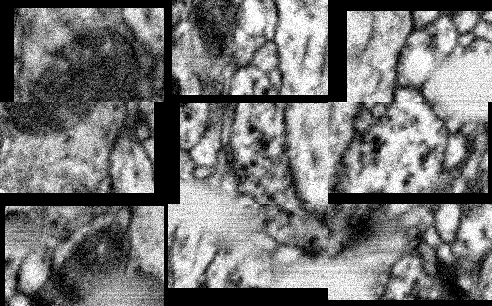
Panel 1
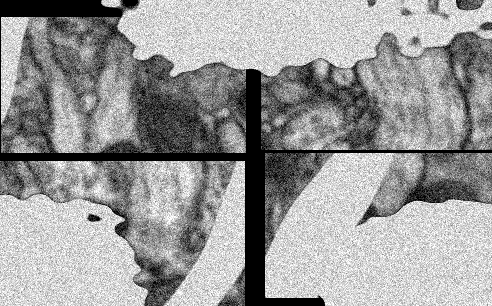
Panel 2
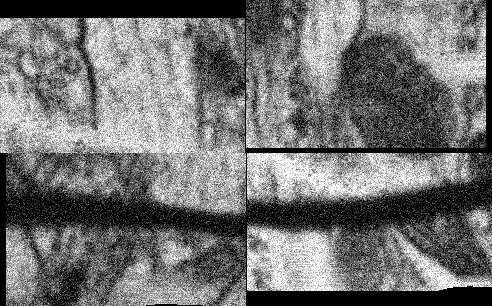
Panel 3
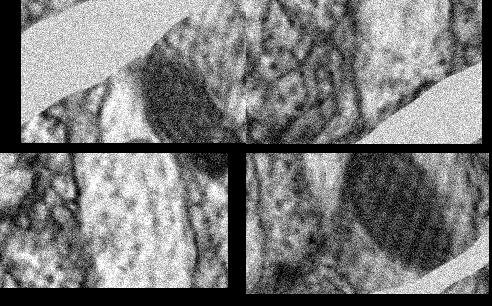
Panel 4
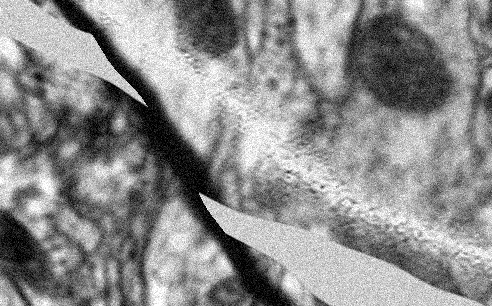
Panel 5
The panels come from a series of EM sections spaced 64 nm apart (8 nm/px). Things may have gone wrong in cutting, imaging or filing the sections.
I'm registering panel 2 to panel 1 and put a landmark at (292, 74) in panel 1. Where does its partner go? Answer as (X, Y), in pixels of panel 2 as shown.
(440, 62)

